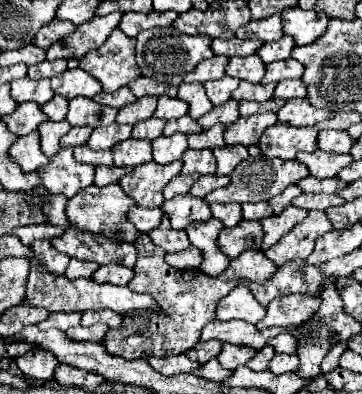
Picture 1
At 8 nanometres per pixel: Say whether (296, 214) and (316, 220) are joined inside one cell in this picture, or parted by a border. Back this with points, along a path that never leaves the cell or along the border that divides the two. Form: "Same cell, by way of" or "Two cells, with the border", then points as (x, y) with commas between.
Two cells, with the border (263, 251), (273, 247), (292, 228), (301, 224), (302, 220), (308, 215), (308, 211)

